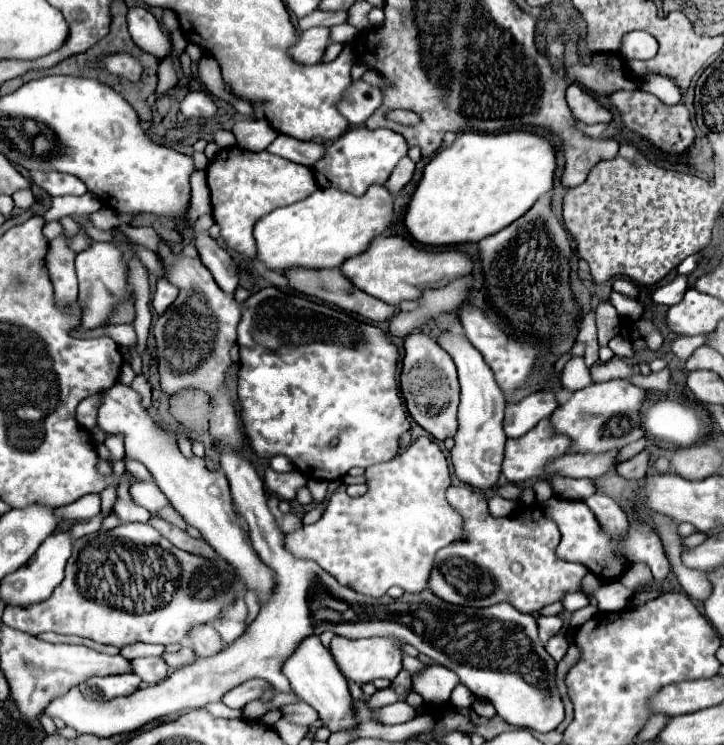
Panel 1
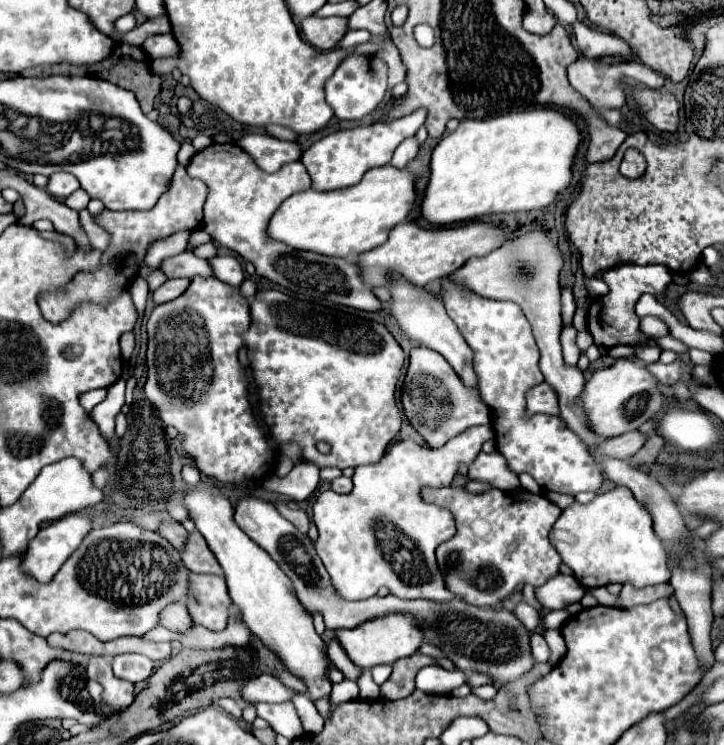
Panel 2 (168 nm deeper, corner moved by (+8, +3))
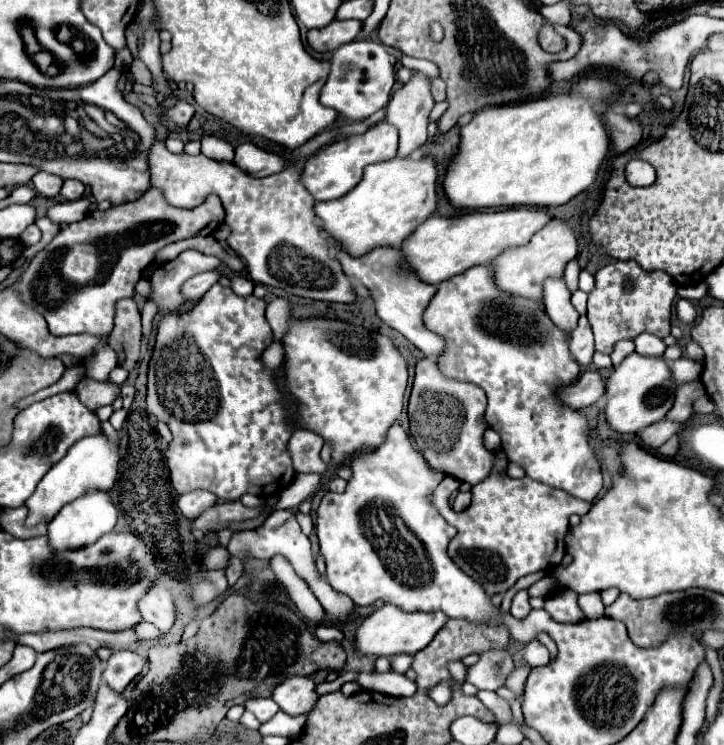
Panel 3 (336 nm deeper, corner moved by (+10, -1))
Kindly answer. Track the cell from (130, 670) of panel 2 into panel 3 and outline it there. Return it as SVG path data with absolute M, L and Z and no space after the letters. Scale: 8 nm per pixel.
M116 650L106 662L102 678L106 680L106 684L114 692L122 694L124 688L140 674L142 668L144 668L144 660L136 652L132 652L132 650Z

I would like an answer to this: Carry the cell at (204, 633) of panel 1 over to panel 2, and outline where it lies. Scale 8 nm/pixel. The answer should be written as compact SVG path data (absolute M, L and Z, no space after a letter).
M170 604L160 616L160 624L172 632L184 634L188 628L194 626L194 620L184 604Z

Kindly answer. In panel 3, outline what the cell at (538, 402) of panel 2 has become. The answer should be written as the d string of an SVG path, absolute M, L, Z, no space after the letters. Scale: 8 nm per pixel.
M588 370L578 378L578 382L560 392L560 400L570 408L584 410L586 406L596 404L604 396L604 384L606 380L598 370Z

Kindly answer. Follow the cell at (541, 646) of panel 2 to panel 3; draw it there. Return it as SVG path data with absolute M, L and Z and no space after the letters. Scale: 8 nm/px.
M534 640L522 648L522 658L526 660L528 666L544 666L550 662L550 654L548 654L546 646L540 644L538 640Z

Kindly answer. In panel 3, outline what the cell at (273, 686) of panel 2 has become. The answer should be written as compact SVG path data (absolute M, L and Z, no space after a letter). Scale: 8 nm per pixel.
M292 676L274 690L272 700L290 716L308 714L318 702L316 682L310 676Z

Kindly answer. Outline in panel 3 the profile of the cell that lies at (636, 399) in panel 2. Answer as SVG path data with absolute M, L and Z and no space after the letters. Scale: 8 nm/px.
M632 352L606 378L606 420L612 430L620 434L636 434L642 428L660 422L668 414L674 404L674 394L676 382L672 378L668 362L664 358L642 356L638 352Z

